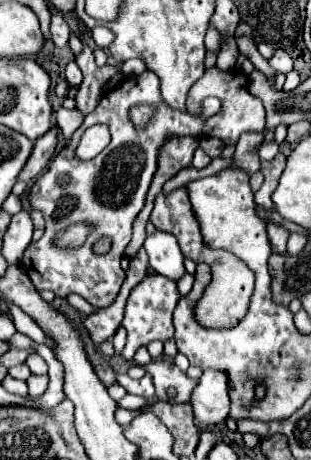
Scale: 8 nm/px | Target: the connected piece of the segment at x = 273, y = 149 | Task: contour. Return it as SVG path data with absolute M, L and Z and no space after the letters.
M267 132L265 142L263 142L261 150L259 150L259 158L261 160L273 160L277 152L279 152L279 146L273 142L273 132Z

